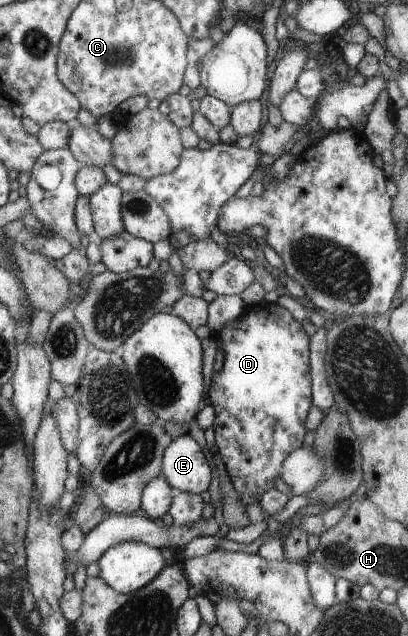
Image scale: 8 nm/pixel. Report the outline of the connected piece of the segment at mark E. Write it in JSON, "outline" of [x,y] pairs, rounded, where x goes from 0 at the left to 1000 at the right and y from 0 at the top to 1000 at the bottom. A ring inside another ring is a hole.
{"outline":[[[461,681],[426,689],[404,706],[392,745],[424,770],[480,778],[507,770],[520,755],[520,736],[505,717]]]}

